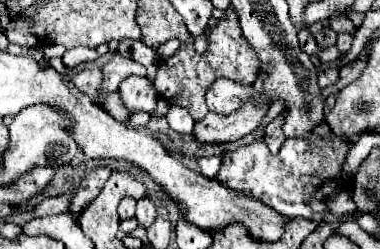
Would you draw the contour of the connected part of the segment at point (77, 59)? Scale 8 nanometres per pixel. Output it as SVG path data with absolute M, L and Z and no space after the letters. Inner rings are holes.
M73 48L73 50L67 50L67 52L63 54L63 62L65 62L69 68L79 66L79 64L83 64L83 62L87 62L87 60L95 60L95 58L99 58L97 50L85 50L85 48Z

